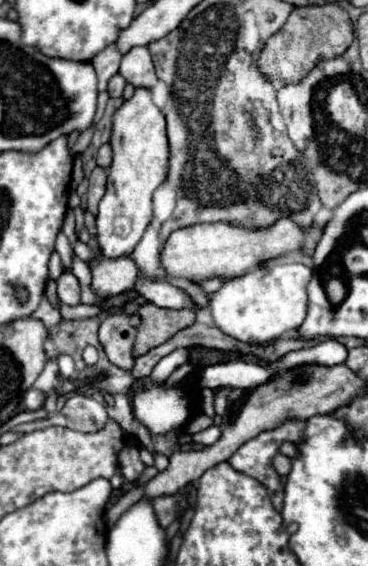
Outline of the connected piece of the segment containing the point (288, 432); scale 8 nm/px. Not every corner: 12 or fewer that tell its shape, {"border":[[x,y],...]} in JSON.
{"border":[[287,420],[261,432],[229,458],[237,472],[267,488],[277,510],[283,486],[271,458],[283,440],[301,440],[305,422]]}

